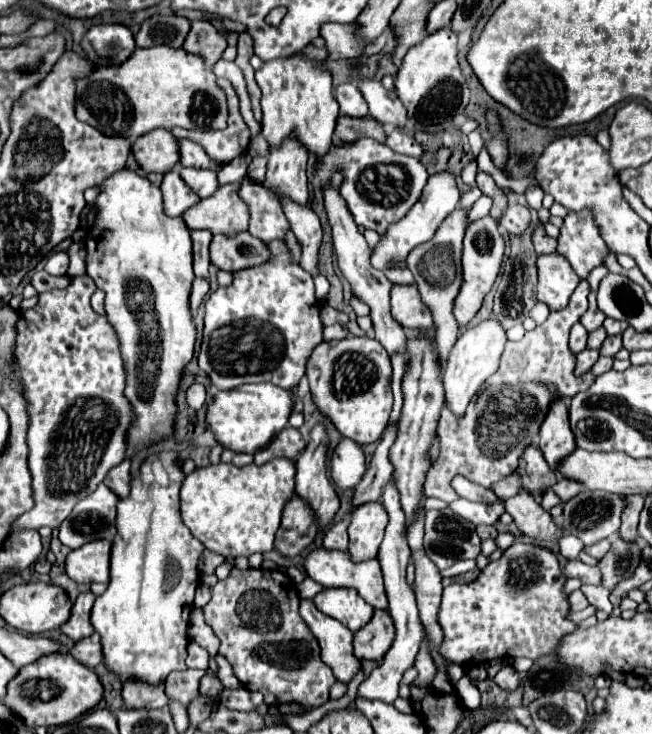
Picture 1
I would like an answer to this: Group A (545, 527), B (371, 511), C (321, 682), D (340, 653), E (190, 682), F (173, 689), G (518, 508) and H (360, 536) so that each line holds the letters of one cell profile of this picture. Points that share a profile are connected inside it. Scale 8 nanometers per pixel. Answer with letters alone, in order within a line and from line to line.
A G
B H
C
D
E F

